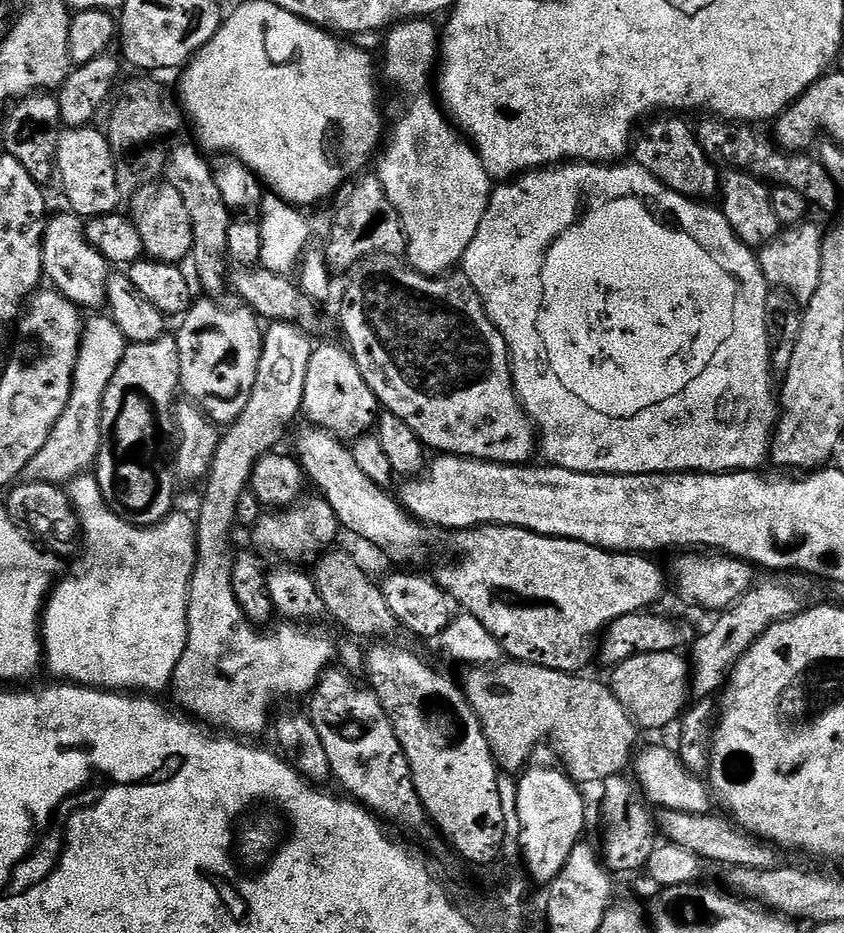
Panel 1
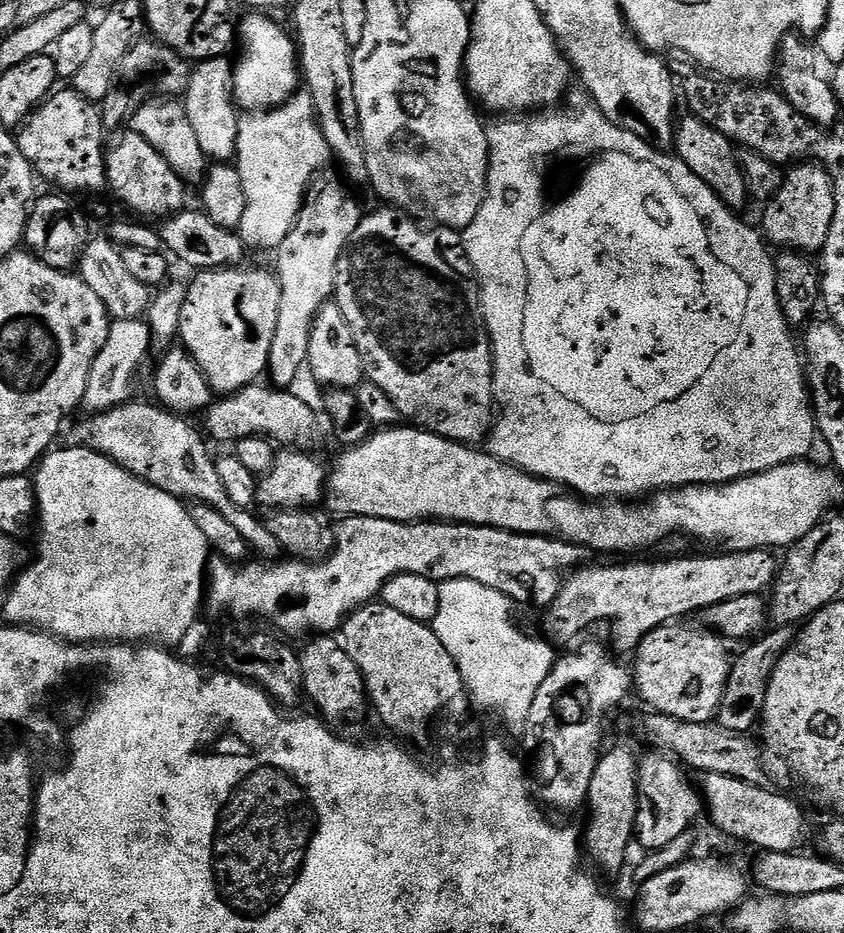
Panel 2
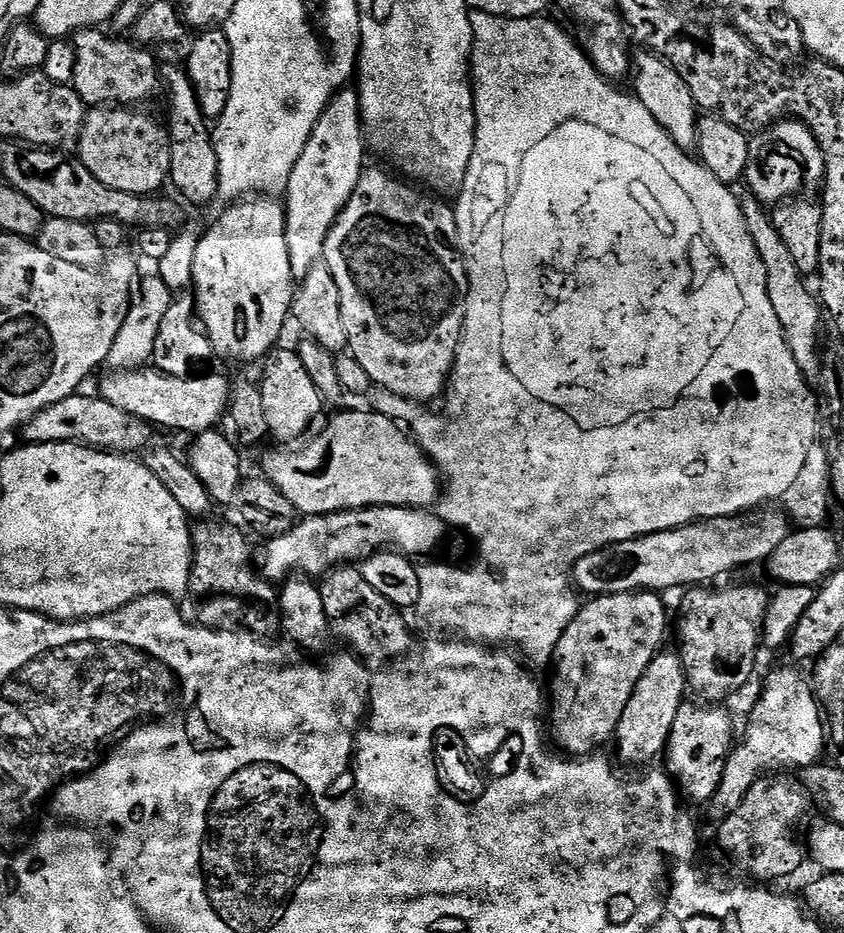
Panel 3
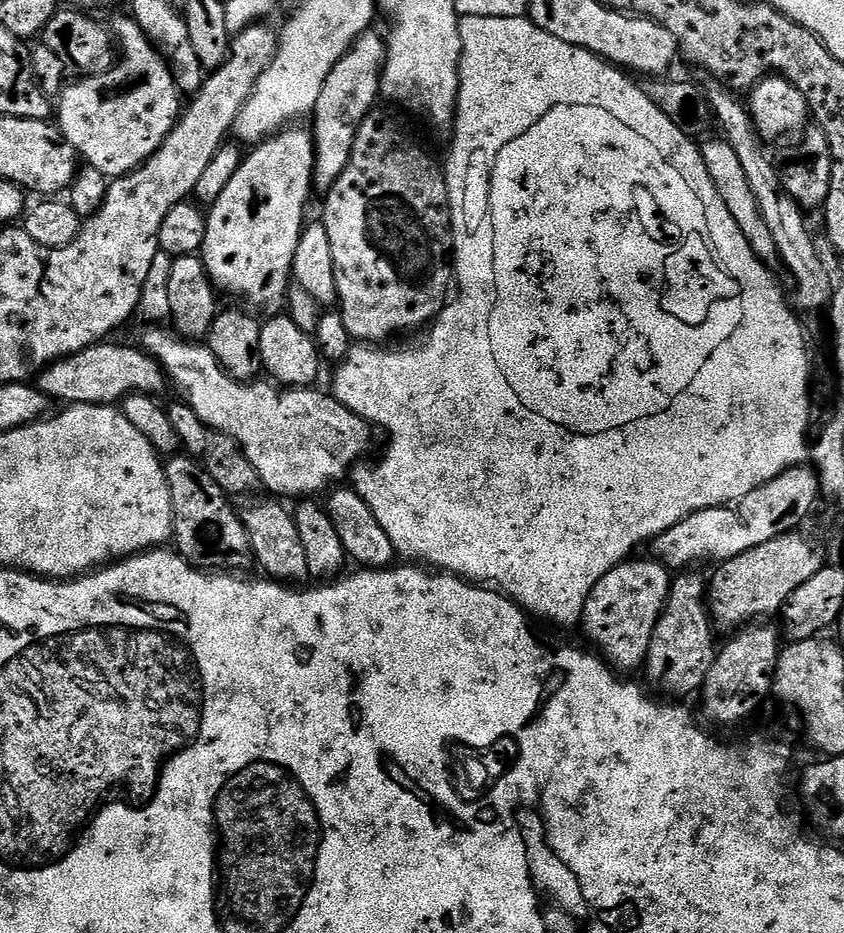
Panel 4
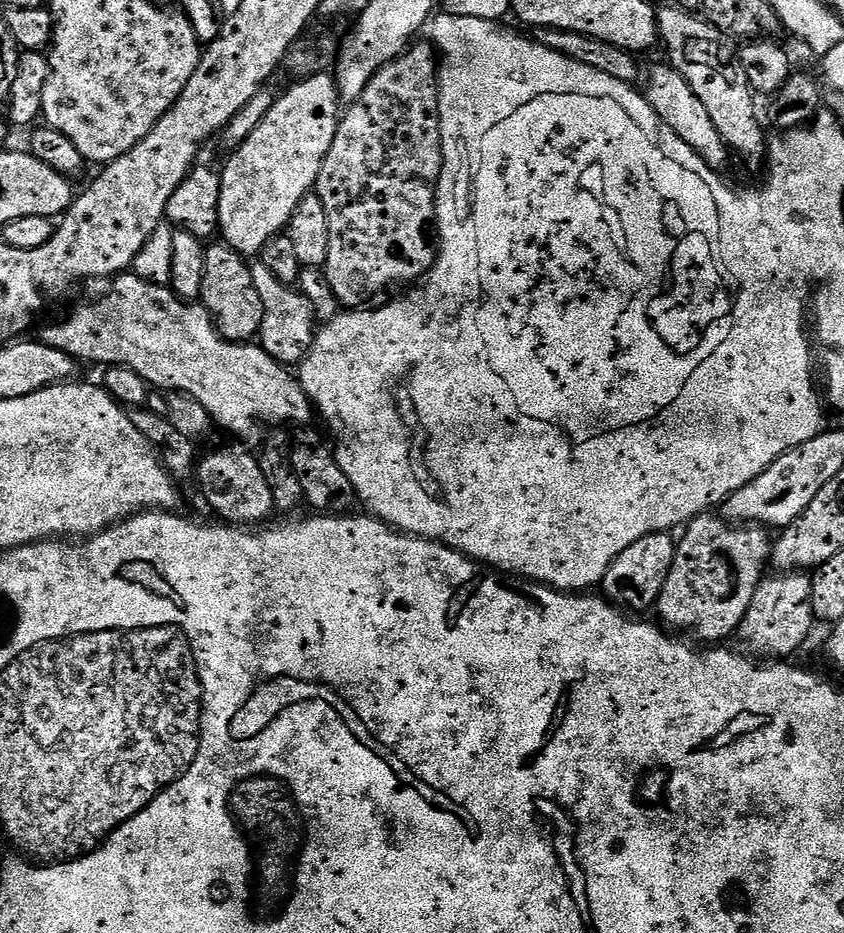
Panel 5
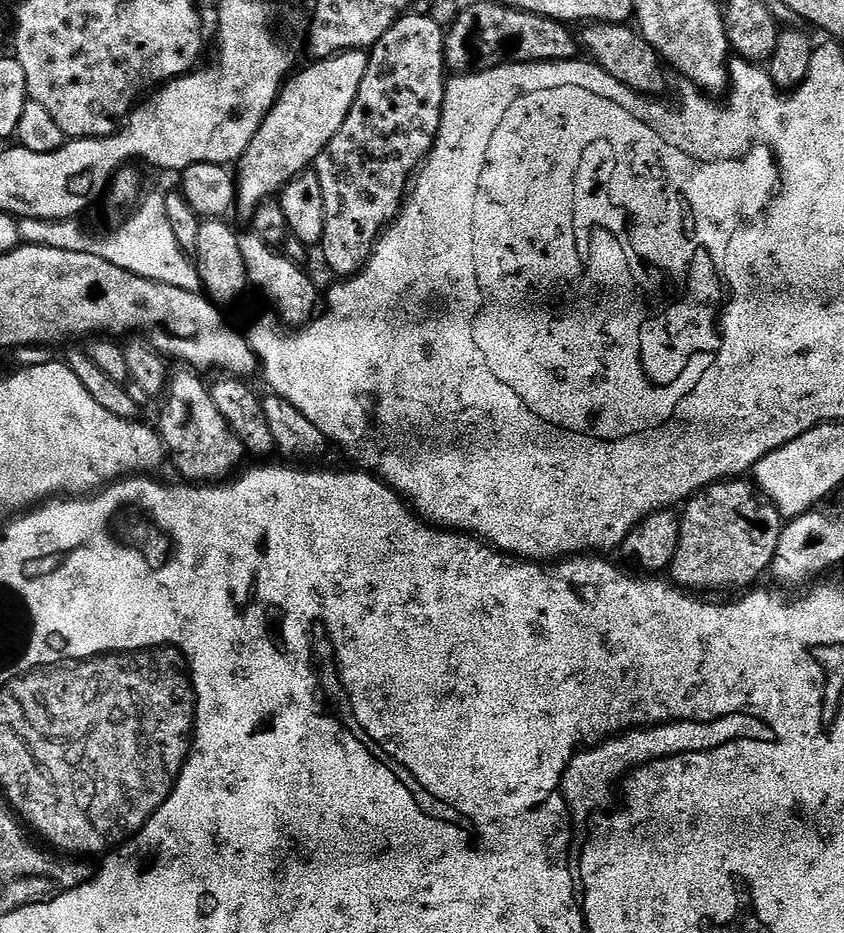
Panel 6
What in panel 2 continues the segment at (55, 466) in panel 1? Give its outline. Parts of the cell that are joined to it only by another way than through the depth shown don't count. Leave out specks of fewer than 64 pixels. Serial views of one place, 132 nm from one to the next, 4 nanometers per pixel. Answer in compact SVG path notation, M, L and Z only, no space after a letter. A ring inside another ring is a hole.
M113 319L106 346L98 350L98 358L94 358L94 366L90 366L83 407L89 408L88 412L93 414L106 412L109 408L125 403L133 395L132 383L136 380L136 371L143 366L148 347L153 347L153 344L152 329L143 319Z

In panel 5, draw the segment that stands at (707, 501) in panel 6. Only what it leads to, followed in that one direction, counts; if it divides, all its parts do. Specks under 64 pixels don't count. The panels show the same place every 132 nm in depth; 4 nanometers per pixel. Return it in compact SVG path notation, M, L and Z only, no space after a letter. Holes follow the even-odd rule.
M716 514L696 516L689 520L683 529L684 537L679 537L674 554L674 566L670 566L666 586L662 586L662 594L656 599L655 607L655 611L660 612L659 619L673 633L693 632L698 639L704 640L700 642L708 646L728 642L731 636L735 637L739 633L742 618L746 618L750 602L754 602L754 594L766 575L774 543L773 537L763 527L733 526L719 515L712 515Z

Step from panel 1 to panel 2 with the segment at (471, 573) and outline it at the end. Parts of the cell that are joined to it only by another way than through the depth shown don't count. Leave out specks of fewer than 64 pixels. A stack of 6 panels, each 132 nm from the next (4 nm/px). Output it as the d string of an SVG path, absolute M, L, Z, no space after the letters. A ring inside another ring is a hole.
M249 384L238 392L229 393L213 401L205 411L207 435L216 440L235 442L247 436L263 436L280 446L295 446L304 450L316 436L320 420L315 410L290 390L263 384ZM769 549L721 551L716 555L720 556L688 556L685 560L656 560L653 564L577 567L561 584L554 602L547 605L543 635L556 646L575 645L587 628L603 620L616 620L611 647L617 653L632 654L642 638L656 628L688 618L691 612L703 613L705 608L730 602L730 598L758 596L771 589L778 571L778 560L772 557L775 555Z

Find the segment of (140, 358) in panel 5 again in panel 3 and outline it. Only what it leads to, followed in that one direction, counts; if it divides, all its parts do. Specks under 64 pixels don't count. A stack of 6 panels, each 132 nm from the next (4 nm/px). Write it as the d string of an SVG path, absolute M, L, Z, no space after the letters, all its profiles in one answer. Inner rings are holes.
M340 412L314 436L299 446L280 446L284 448L276 448L264 456L263 475L286 498L290 498L292 507L301 517L347 512L349 508L425 509L437 503L442 491L442 477L435 464L401 425L381 412Z

